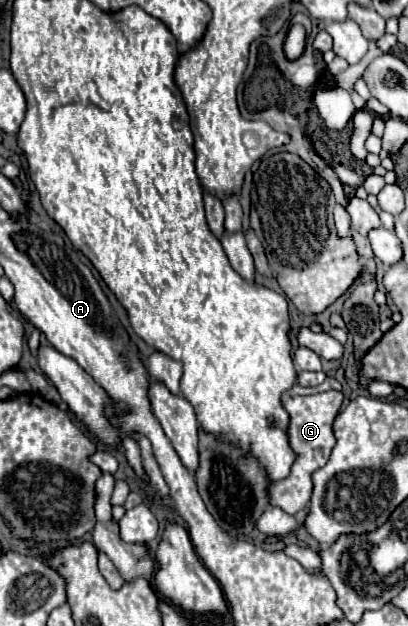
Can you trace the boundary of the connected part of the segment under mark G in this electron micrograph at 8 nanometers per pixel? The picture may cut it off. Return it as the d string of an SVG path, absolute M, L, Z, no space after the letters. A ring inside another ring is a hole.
M325 391L305 397L289 397L283 401L285 411L289 413L289 425L287 425L287 437L289 445L295 453L295 463L291 467L291 473L281 481L267 481L267 493L269 493L269 505L281 507L285 513L295 515L309 503L313 483L311 473L319 467L323 467L331 455L331 449L335 445L335 437L331 431L331 423L335 415L339 413L343 403L341 391Z

